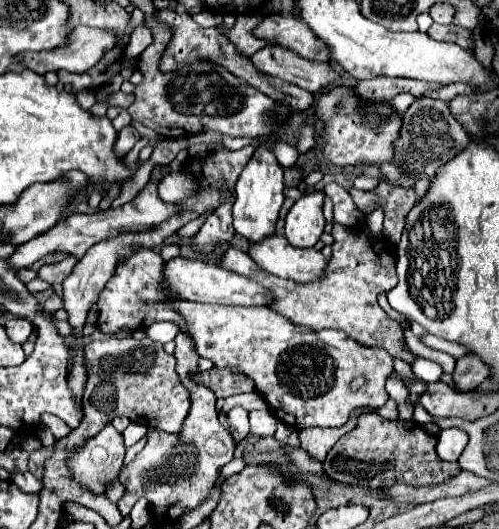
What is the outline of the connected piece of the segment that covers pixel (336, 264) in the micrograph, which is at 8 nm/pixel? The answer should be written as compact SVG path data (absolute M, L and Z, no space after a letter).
M335 225L331 235L335 237L333 253L327 263L325 275L319 281L311 283L297 283L287 281L281 277L275 277L263 269L243 251L239 251L233 245L227 245L227 249L221 255L221 265L227 267L233 273L245 275L263 287L271 291L271 305L269 309L275 309L275 313L287 317L295 325L303 325L309 329L341 329L349 337L355 337L363 345L377 345L381 349L387 349L387 353L405 359L411 363L411 355L403 351L403 331L397 321L393 321L377 303L377 295L383 291L391 291L397 285L395 275L395 259L389 253L389 245L385 239L375 239L369 235L365 227L351 227L349 231L343 225Z

